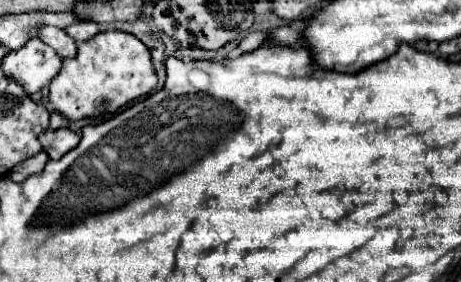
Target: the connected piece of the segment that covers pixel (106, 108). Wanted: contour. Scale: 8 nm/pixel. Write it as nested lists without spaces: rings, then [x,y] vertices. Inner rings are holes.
[[[108,30],[92,40],[78,42],[78,56],[64,60],[62,70],[50,82],[50,104],[68,120],[82,120],[102,114],[116,114],[136,98],[154,92],[158,76],[152,66],[150,50],[132,34]]]

